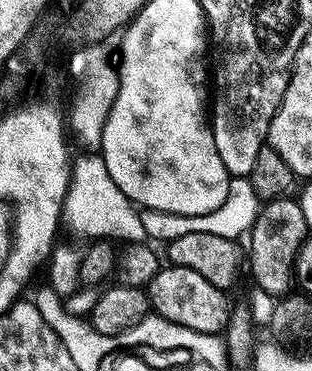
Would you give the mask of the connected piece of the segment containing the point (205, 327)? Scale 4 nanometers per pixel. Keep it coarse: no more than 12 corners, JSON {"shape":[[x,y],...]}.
{"shape":[[162,266],[148,285],[162,319],[204,335],[229,325],[231,302],[207,277]]}

